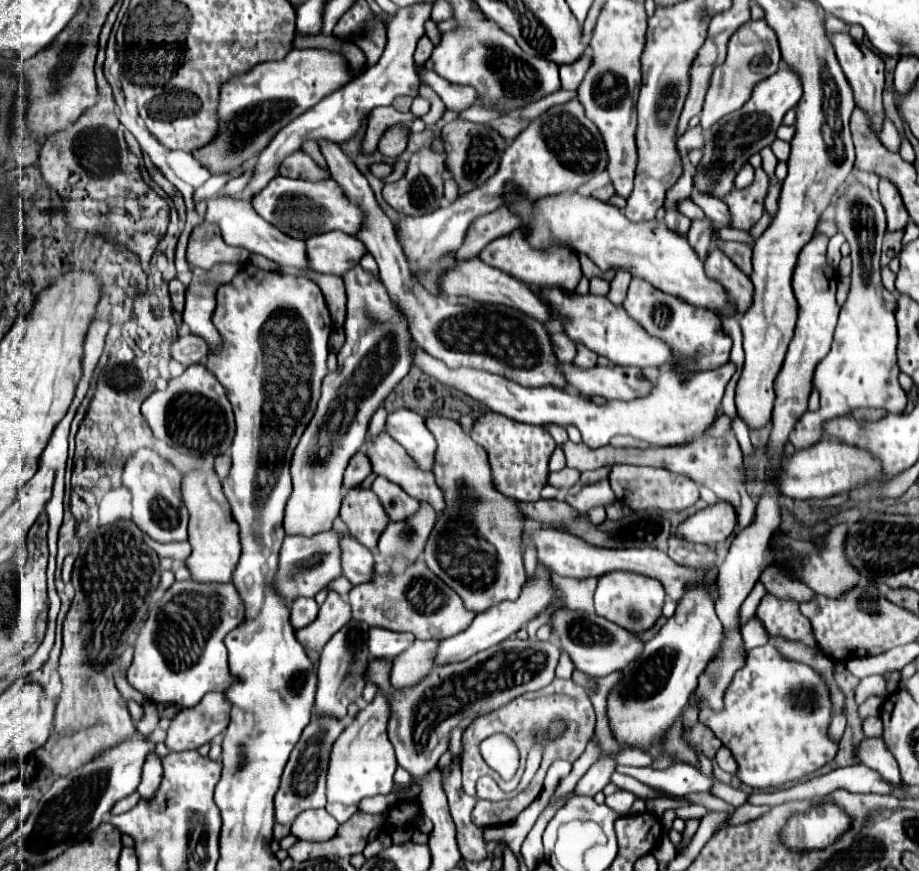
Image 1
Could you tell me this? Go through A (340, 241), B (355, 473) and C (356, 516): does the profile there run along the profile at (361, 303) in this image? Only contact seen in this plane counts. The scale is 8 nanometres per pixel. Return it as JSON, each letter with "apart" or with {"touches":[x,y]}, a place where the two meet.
{"A":{"touches":[349,269]},"B":{"touches":[345,469]},"C":{"touches":[340,505]}}

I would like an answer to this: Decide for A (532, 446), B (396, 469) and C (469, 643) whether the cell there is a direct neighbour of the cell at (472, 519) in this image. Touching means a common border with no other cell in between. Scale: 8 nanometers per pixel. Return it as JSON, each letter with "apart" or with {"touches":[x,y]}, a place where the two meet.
{"A":{"touches":[490,468]},"B":{"touches":[441,490]},"C":{"touches":[504,600]}}

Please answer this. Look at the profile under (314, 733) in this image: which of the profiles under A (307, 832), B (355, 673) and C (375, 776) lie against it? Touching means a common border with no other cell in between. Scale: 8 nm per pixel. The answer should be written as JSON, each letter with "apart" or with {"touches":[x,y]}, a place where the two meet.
{"A":{"touches":[305,810]},"B":{"touches":[329,717]},"C":{"touches":[328,762]}}

